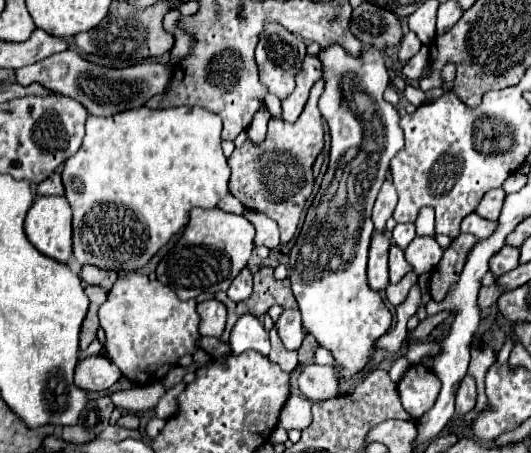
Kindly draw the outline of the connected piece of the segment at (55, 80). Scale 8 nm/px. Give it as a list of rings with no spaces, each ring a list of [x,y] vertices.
[[[64,50],[60,54],[54,54],[46,60],[40,60],[32,66],[24,66],[16,70],[16,82],[22,86],[28,86],[32,82],[40,82],[44,88],[70,96],[84,104],[90,114],[94,116],[112,116],[122,110],[140,108],[146,104],[148,98],[162,94],[166,90],[166,84],[170,80],[172,72],[160,64],[160,62],[142,62],[128,68],[102,68],[88,60],[84,60],[80,54],[72,50]]]

